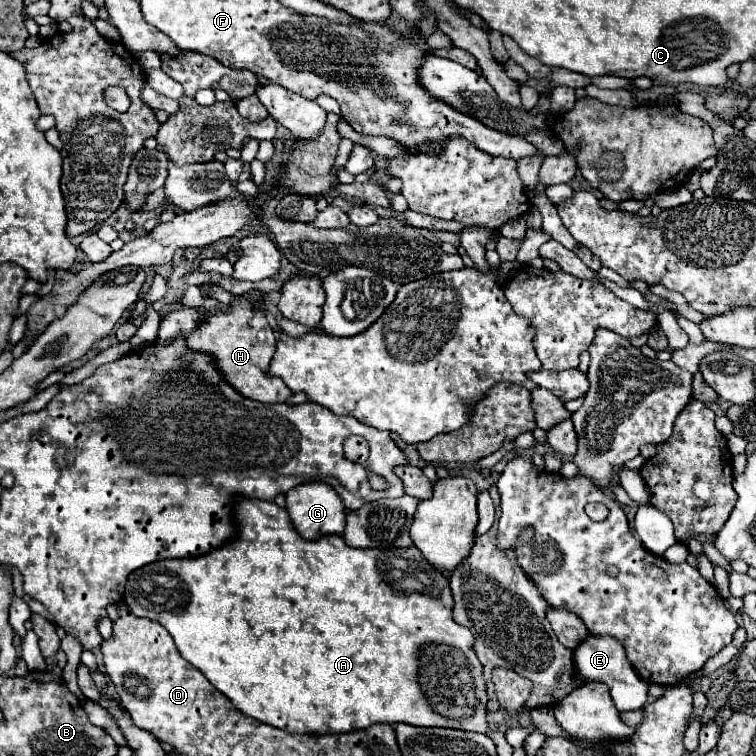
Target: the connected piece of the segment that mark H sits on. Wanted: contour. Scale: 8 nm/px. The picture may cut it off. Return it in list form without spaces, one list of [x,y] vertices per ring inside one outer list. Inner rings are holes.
[[[236,297],[232,301],[230,311],[218,311],[210,315],[204,323],[200,323],[190,335],[186,335],[188,347],[196,351],[208,351],[216,357],[220,371],[224,373],[226,381],[238,389],[244,397],[262,403],[284,403],[292,397],[292,391],[286,389],[284,381],[278,377],[268,377],[266,369],[276,351],[276,333],[268,325],[264,313],[256,309],[256,303]]]

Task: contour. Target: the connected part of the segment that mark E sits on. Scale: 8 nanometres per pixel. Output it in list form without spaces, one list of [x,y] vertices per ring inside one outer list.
[[[592,635],[588,637],[588,641],[584,641],[580,647],[574,649],[574,657],[576,657],[576,669],[580,675],[584,675],[584,679],[600,681],[608,685],[610,697],[618,711],[634,711],[634,709],[644,707],[646,697],[648,697],[648,683],[642,681],[638,673],[632,669],[630,661],[624,655],[624,647],[616,639]]]

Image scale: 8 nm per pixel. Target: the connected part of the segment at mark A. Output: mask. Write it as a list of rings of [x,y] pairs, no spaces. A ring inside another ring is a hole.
[[[236,497],[234,499],[234,539],[212,549],[210,553],[204,553],[200,557],[192,557],[192,559],[162,559],[162,561],[154,561],[154,563],[148,563],[136,571],[132,571],[128,575],[128,581],[126,581],[126,593],[124,593],[124,601],[126,605],[132,609],[134,615],[138,617],[148,617],[148,619],[154,619],[158,621],[162,627],[168,629],[168,633],[172,635],[172,639],[176,641],[176,647],[180,651],[180,655],[192,663],[196,669],[200,669],[206,679],[218,689],[222,691],[238,711],[242,713],[248,713],[248,717],[254,717],[262,723],[268,723],[268,725],[274,725],[278,729],[286,729],[290,733],[344,733],[344,731],[352,731],[352,729],[366,729],[370,727],[372,723],[410,723],[410,725],[420,725],[420,727],[452,727],[452,729],[462,729],[462,731],[476,731],[476,733],[486,733],[490,735],[488,731],[488,725],[486,725],[486,687],[484,687],[484,679],[482,679],[482,665],[476,657],[476,653],[472,651],[472,645],[474,645],[474,637],[472,637],[472,631],[468,627],[462,627],[458,625],[454,619],[452,619],[452,593],[450,593],[450,587],[448,587],[448,577],[444,577],[442,573],[438,573],[436,569],[432,569],[432,565],[428,565],[424,561],[424,557],[420,555],[420,551],[416,547],[408,547],[408,549],[396,549],[396,551],[388,551],[388,549],[352,549],[348,545],[344,545],[344,537],[342,535],[324,535],[324,537],[318,537],[318,539],[302,539],[296,529],[292,529],[292,521],[288,517],[288,511],[278,507],[274,501],[258,501],[258,499],[248,499],[248,497]]]

